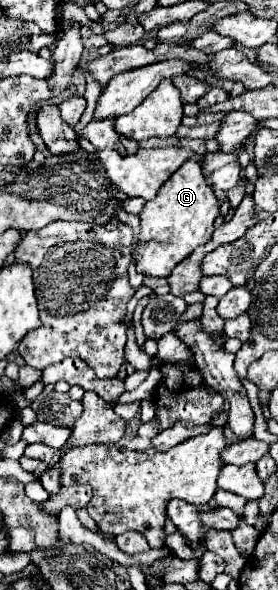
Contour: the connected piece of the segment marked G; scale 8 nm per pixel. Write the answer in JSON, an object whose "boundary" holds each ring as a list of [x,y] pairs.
{"boundary":[[[188,160],[160,186],[158,196],[146,202],[140,212],[140,234],[136,236],[138,248],[132,254],[136,272],[152,278],[168,278],[176,264],[190,256],[200,244],[210,242],[216,216],[216,194],[206,184],[200,162]]]}

